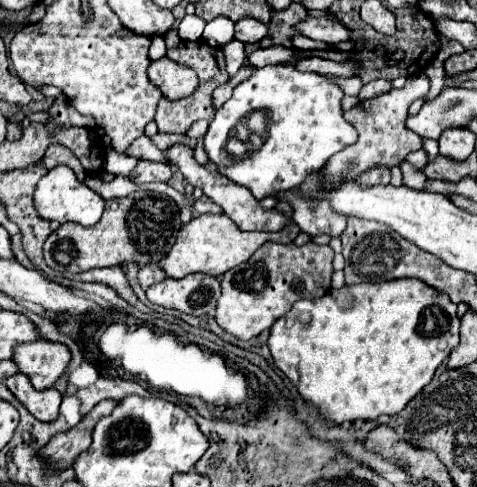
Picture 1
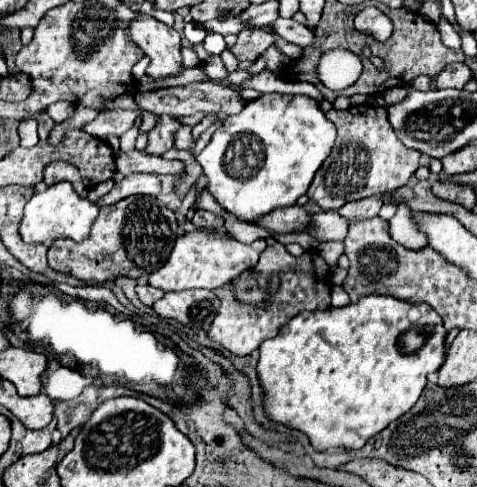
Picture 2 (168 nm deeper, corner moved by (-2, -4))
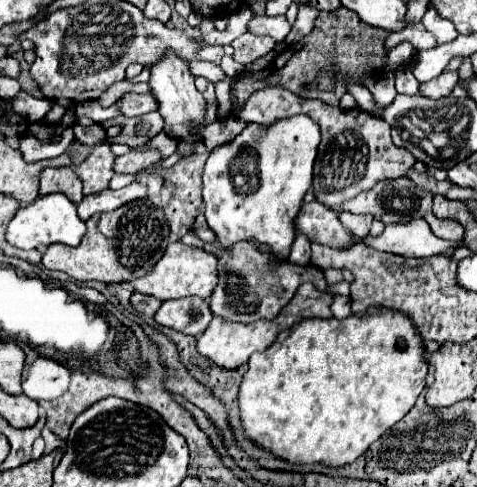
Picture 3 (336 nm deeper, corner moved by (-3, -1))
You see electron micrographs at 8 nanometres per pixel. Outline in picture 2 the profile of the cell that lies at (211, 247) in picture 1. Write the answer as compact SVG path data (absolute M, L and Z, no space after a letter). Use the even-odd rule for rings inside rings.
M194 230L176 240L166 264L148 276L148 284L164 292L180 292L190 288L216 290L232 282L246 268L252 268L258 262L260 252L264 248L266 240L254 240L252 244L242 244L234 238L228 238L224 232Z

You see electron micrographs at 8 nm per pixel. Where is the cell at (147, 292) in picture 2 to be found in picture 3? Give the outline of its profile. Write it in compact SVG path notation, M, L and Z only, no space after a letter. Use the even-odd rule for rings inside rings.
M133 293L131 295L131 305L135 307L137 313L145 315L145 317L153 317L161 305L161 299L155 299L151 295L143 295L143 293Z

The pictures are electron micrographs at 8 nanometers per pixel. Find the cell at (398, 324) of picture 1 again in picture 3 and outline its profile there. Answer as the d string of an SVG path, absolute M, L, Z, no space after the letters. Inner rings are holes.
M369 307L365 313L353 313L345 319L303 319L299 323L295 323L291 329L285 329L277 335L277 339L273 341L271 347L267 347L265 351L257 351L251 355L249 359L249 369L243 377L241 389L239 389L239 407L241 407L241 419L243 419L243 427L245 427L245 435L249 439L253 439L257 445L273 451L277 457L289 459L293 463L327 463L331 467L341 467L347 463L353 463L359 455L363 455L367 451L367 447L377 441L381 437L381 433L385 433L389 427L393 427L397 421L401 421L405 417L405 413L409 413L409 409L415 405L419 393L425 389L425 377L427 377L427 351L425 351L425 339L421 337L419 329L411 323L411 319L401 313L401 311L393 311L387 307Z

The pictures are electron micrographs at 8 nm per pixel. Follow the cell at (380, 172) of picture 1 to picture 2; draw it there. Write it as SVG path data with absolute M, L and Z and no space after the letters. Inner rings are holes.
M372 196L372 198L348 202L344 208L338 210L338 214L344 216L346 220L368 220L378 216L380 206L382 206L382 196Z

